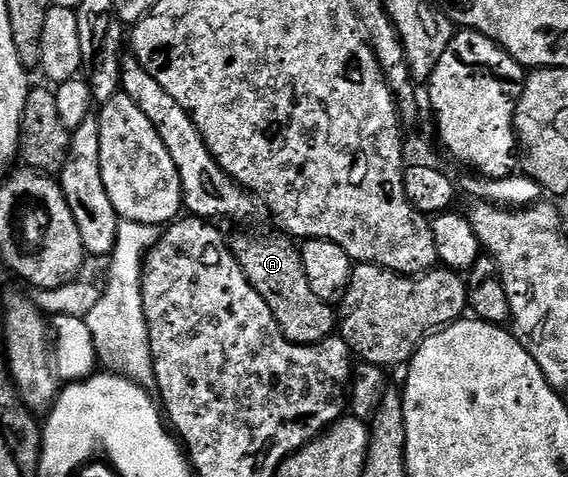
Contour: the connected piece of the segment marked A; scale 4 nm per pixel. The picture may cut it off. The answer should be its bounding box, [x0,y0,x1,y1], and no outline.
[232,235,335,346]

